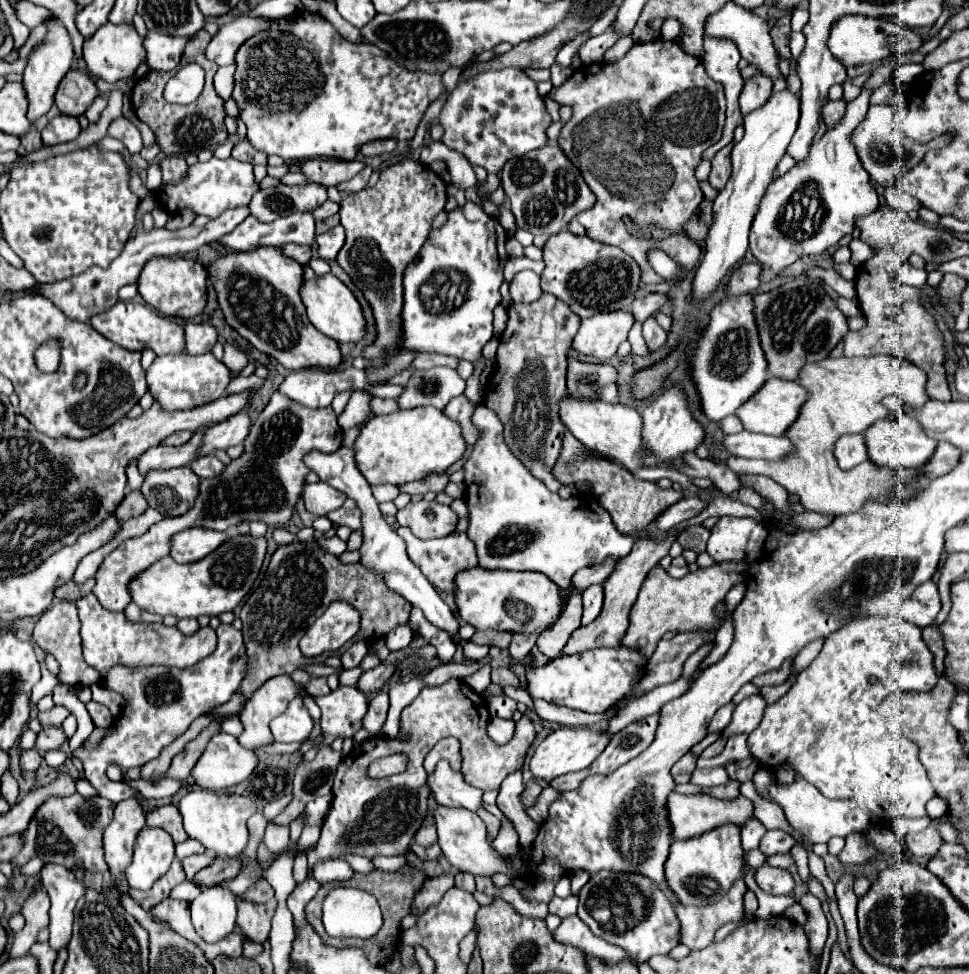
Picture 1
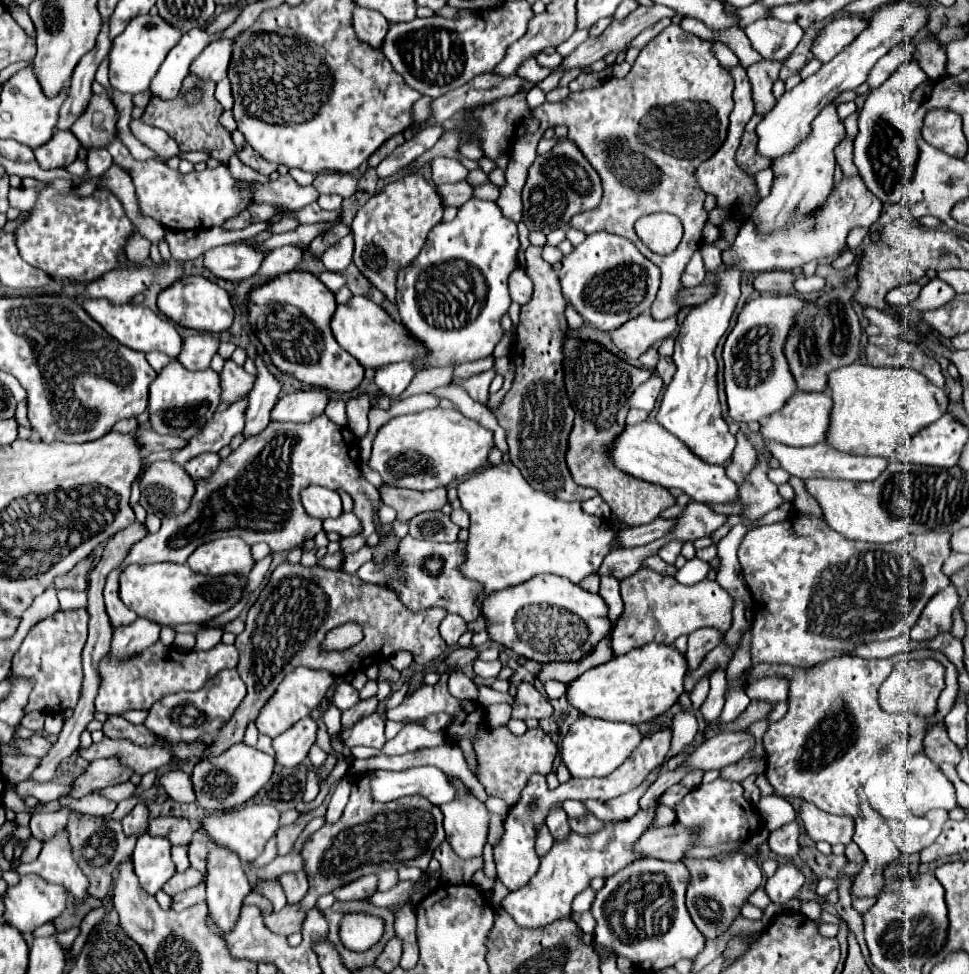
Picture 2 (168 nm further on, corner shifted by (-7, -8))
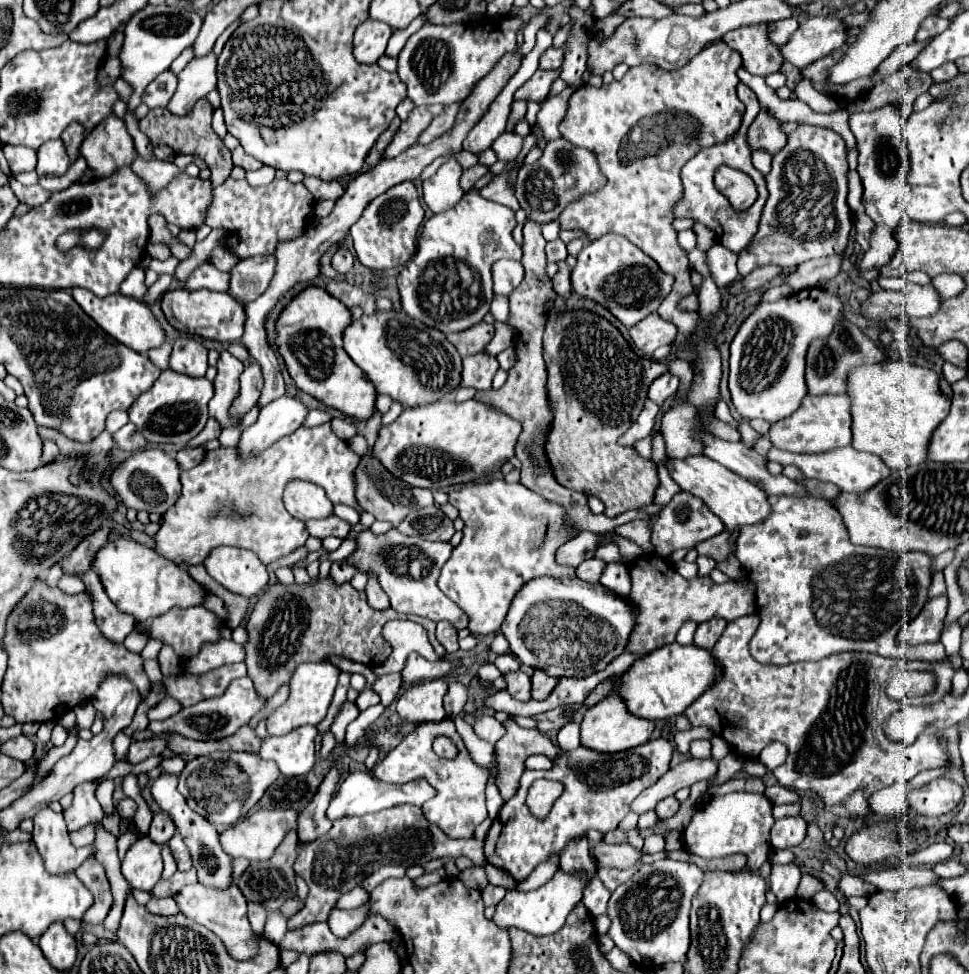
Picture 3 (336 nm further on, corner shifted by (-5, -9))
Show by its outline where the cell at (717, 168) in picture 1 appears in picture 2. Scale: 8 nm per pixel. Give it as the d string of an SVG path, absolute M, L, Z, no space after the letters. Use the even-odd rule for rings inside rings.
M745 132L743 138L741 138L741 146L737 150L737 156L735 156L737 164L745 170L745 174L751 174L751 176L757 174L759 170L771 166L771 162L767 158L757 156L755 146L757 146L757 134L747 134Z

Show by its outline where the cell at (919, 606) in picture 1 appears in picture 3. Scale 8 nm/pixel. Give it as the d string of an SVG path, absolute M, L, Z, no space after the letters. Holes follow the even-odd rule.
M933 597L927 601L927 605L921 609L919 617L915 621L907 623L899 631L899 643L903 647L913 647L921 643L935 643L939 641L943 633L943 623L947 615L947 597Z

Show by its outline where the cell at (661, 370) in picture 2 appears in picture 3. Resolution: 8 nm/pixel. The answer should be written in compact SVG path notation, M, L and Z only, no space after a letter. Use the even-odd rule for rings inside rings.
M665 373L665 375L661 375L659 379L655 379L651 383L651 387L649 387L649 399L653 403L657 403L657 405L663 405L669 397L675 395L677 385L679 385L679 379L675 375L671 375L671 373Z

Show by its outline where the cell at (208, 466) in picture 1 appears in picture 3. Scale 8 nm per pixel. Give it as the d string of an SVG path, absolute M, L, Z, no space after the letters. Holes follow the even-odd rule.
M183 447L175 455L181 469L193 469L195 465L199 465L203 461L203 457L205 457L203 447Z

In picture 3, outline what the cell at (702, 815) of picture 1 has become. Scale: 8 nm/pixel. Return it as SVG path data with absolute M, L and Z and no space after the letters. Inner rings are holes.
M599 843L595 847L589 849L589 855L593 859L593 863L601 869L601 867L617 867L617 869L629 869L639 855L643 855L641 851L637 851L635 847L623 843L623 845L609 845L609 843Z

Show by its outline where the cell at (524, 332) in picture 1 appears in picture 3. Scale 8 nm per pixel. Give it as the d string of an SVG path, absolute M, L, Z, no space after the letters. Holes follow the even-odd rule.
M525 219L525 227L523 227L523 267L525 267L525 279L519 285L519 289L515 289L515 293L511 293L509 297L509 305L511 305L511 317L509 317L509 325L515 327L517 333L517 365L513 369L509 369L509 377L505 381L505 385L501 389L491 389L489 393L481 393L477 391L475 399L487 403L487 405L495 405L501 411L505 411L509 417L513 417L515 421L519 421L523 425L523 431L519 435L517 447L515 447L515 457L523 463L521 467L521 483L535 491L537 495L541 495L547 501L553 501L557 505L561 505L567 513L567 527L573 529L573 535L581 533L581 531L593 531L593 533L607 533L613 531L615 527L623 525L635 519L650 520L651 516L639 510L627 511L615 519L609 519L605 515L595 515L589 511L587 507L587 497L583 493L571 491L561 487L549 467L549 461L545 457L545 437L551 425L551 409L549 409L549 401L547 401L547 393L545 393L545 381L547 381L547 371L545 371L545 361L541 355L541 337L543 337L543 325L545 325L545 315L547 309L543 307L543 303L553 295L553 285L551 279L545 273L545 239L541 235L541 225ZM503 393L503 395L497 395Z

